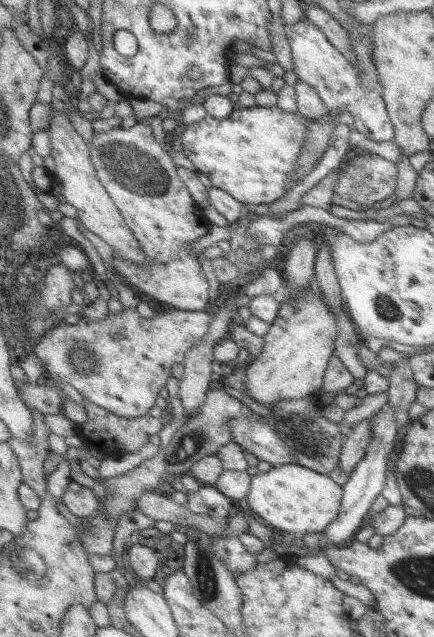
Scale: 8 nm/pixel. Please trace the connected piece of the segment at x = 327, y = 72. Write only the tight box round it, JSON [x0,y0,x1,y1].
[283,16,394,141]

